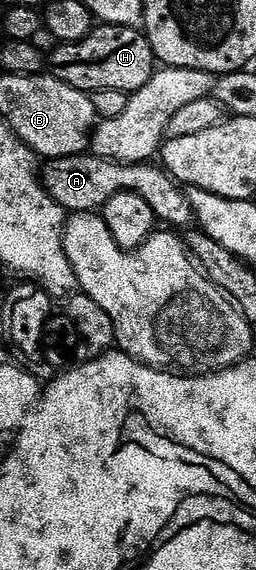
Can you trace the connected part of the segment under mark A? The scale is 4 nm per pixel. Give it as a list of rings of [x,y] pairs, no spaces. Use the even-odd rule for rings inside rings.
[[[82,155],[79,157],[54,157],[48,162],[49,165],[43,169],[43,184],[47,192],[54,197],[62,209],[70,214],[75,213],[91,213],[94,211],[104,210],[107,199],[111,199],[120,193],[137,193],[143,199],[147,199],[147,203],[151,207],[151,211],[157,217],[158,222],[164,223],[166,226],[177,227],[173,225],[185,225],[188,221],[194,220],[193,208],[189,206],[189,198],[186,190],[182,188],[178,182],[174,181],[164,168],[158,167],[153,163],[142,163],[139,165],[123,165],[116,161],[106,161],[104,157],[96,155]]]

